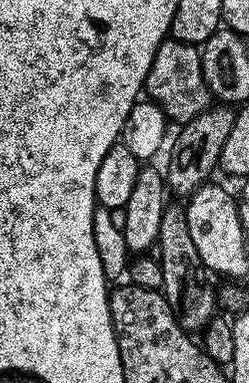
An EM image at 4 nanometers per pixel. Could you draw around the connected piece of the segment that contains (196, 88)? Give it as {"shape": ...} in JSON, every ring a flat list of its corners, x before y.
{"shape":[[172,37,164,39,153,57,153,65,149,65,145,95,152,103,157,104,175,125,188,123,212,106,213,96,205,85,205,73,201,73,200,48]]}

